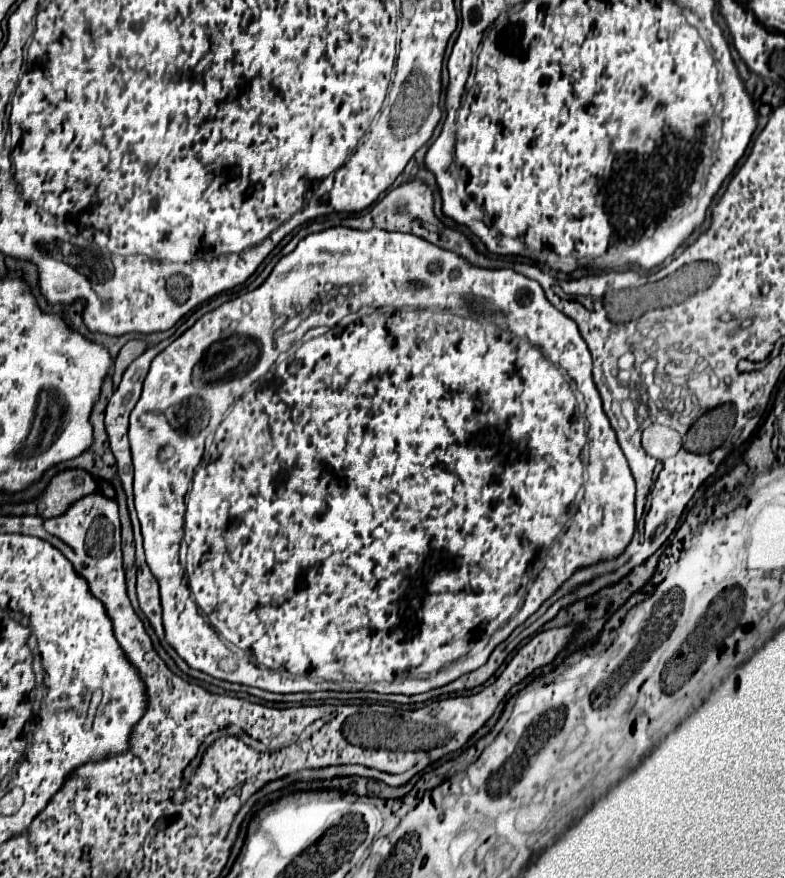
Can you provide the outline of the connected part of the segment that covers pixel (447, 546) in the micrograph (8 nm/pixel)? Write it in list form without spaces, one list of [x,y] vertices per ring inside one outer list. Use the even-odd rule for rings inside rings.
[[[335,226],[335,228],[327,228],[327,230],[323,230],[323,232],[317,232],[317,234],[309,234],[309,236],[307,236],[307,238],[303,238],[303,240],[301,240],[301,242],[299,242],[299,244],[297,244],[297,248],[295,248],[295,250],[293,250],[293,252],[291,252],[291,254],[287,254],[287,256],[285,256],[285,258],[281,258],[281,260],[279,260],[279,264],[277,264],[277,266],[275,266],[275,268],[273,268],[273,272],[271,272],[271,274],[269,274],[269,278],[267,278],[267,280],[265,280],[265,282],[263,282],[263,284],[261,284],[261,286],[259,286],[259,288],[255,288],[255,290],[253,290],[253,292],[247,292],[247,294],[241,294],[241,296],[239,296],[239,298],[235,298],[235,300],[229,300],[229,302],[225,302],[225,304],[223,304],[223,306],[219,306],[219,308],[217,308],[217,310],[213,310],[213,312],[209,312],[209,314],[205,314],[205,316],[201,316],[201,318],[199,318],[199,320],[197,320],[197,322],[195,322],[195,324],[193,324],[193,326],[191,326],[191,328],[189,328],[189,330],[185,330],[185,332],[183,332],[183,334],[181,334],[181,336],[179,336],[179,338],[177,338],[177,340],[175,340],[175,342],[171,342],[171,344],[169,344],[169,346],[167,346],[167,348],[165,348],[165,350],[163,350],[163,352],[161,352],[161,354],[157,354],[157,356],[155,356],[155,358],[153,358],[153,362],[151,362],[151,370],[149,370],[149,374],[147,374],[147,378],[145,378],[145,384],[143,384],[143,394],[141,394],[141,398],[139,398],[139,402],[137,402],[137,406],[135,406],[135,408],[133,408],[133,412],[131,412],[131,420],[129,420],[129,444],[131,444],[131,454],[133,454],[133,466],[135,466],[135,508],[137,508],[137,514],[139,514],[139,522],[141,522],[141,532],[143,532],[143,540],[145,540],[145,558],[146,558],[146,562],[147,562],[147,565],[148,565],[148,566],[149,566],[149,568],[151,568],[151,572],[153,572],[153,574],[155,574],[155,578],[157,578],[157,582],[158,582],[158,584],[159,584],[159,592],[160,592],[160,600],[161,600],[161,606],[163,606],[163,626],[165,626],[165,640],[167,640],[167,642],[169,642],[169,644],[171,644],[171,646],[173,646],[173,648],[175,648],[175,652],[177,652],[177,654],[179,654],[179,656],[181,656],[181,658],[183,658],[183,660],[185,660],[185,662],[187,662],[187,664],[189,664],[189,666],[191,666],[191,668],[195,668],[195,670],[201,670],[201,672],[205,672],[205,674],[209,674],[209,676],[213,676],[213,678],[221,678],[221,680],[227,680],[227,682],[237,682],[237,684],[247,684],[247,686],[257,686],[257,688],[261,688],[261,690],[269,690],[269,692],[281,692],[281,694],[289,694],[289,692],[317,692],[317,691],[329,691],[329,690],[330,690],[330,691],[345,691],[345,692],[355,692],[355,691],[373,691],[373,692],[383,692],[383,694],[419,694],[419,692],[428,692],[428,691],[430,691],[430,690],[432,690],[432,689],[435,689],[435,688],[439,688],[439,687],[442,687],[442,686],[443,686],[443,685],[445,685],[445,684],[449,684],[449,682],[451,682],[451,680],[455,680],[455,678],[459,678],[459,676],[461,676],[461,674],[465,674],[465,672],[471,672],[471,670],[475,670],[475,668],[479,668],[479,666],[481,666],[481,664],[483,664],[483,662],[485,662],[485,660],[487,660],[487,658],[489,658],[489,654],[491,654],[491,648],[489,648],[489,650],[485,650],[485,648],[486,648],[486,647],[487,647],[487,644],[489,644],[489,638],[491,638],[491,636],[493,636],[493,634],[495,634],[495,632],[497,632],[497,630],[499,630],[499,628],[503,628],[503,627],[504,627],[504,626],[505,626],[505,634],[503,634],[503,636],[501,636],[501,640],[499,640],[499,642],[503,642],[503,640],[505,640],[505,638],[507,638],[507,636],[509,636],[509,634],[511,634],[511,632],[513,632],[513,630],[515,630],[515,628],[517,628],[517,626],[519,626],[519,624],[523,624],[523,622],[525,622],[525,620],[527,620],[527,618],[529,618],[529,616],[531,616],[531,614],[533,614],[533,612],[537,612],[537,608],[539,608],[539,606],[541,606],[541,604],[543,604],[543,602],[545,602],[545,600],[547,600],[547,598],[549,598],[549,596],[551,596],[551,594],[553,594],[553,592],[555,592],[555,590],[557,590],[557,588],[559,588],[559,586],[561,586],[561,584],[563,584],[563,582],[565,582],[565,580],[567,580],[567,578],[569,578],[569,576],[571,576],[571,574],[573,574],[573,572],[575,572],[575,570],[577,570],[577,568],[581,568],[581,566],[587,566],[587,564],[595,564],[595,562],[599,562],[599,560],[605,560],[605,558],[613,558],[613,556],[617,556],[617,554],[621,554],[621,552],[623,552],[623,548],[625,548],[625,546],[627,546],[627,544],[629,544],[629,540],[631,540],[631,536],[633,536],[633,530],[635,530],[635,482],[633,482],[633,476],[631,476],[631,470],[629,470],[629,464],[627,464],[627,462],[625,462],[625,456],[623,456],[623,452],[621,452],[621,448],[619,448],[619,442],[617,442],[617,438],[615,438],[615,430],[613,430],[613,428],[611,428],[611,424],[609,424],[609,418],[607,418],[607,416],[605,416],[605,412],[603,412],[603,406],[601,406],[601,398],[599,398],[599,392],[597,392],[597,388],[595,388],[595,382],[593,382],[593,376],[591,376],[591,354],[589,354],[589,350],[587,350],[587,344],[585,344],[585,340],[583,340],[583,338],[581,338],[581,334],[579,334],[579,328],[577,328],[577,324],[575,324],[575,322],[573,322],[573,320],[571,320],[571,318],[569,318],[569,316],[565,316],[565,314],[563,314],[563,312],[559,312],[559,310],[557,310],[557,308],[555,308],[555,306],[553,306],[553,304],[551,304],[551,302],[549,302],[549,300],[547,300],[547,298],[545,298],[545,292],[543,292],[543,288],[541,288],[541,286],[539,286],[539,284],[537,284],[537,282],[535,282],[535,280],[531,280],[531,278],[527,278],[527,276],[521,276],[521,274],[517,274],[517,272],[515,272],[515,270],[511,270],[511,268],[501,268],[501,270],[485,270],[485,268],[479,268],[479,266],[473,266],[473,264],[469,264],[469,262],[465,262],[465,260],[463,260],[463,258],[461,258],[461,256],[457,256],[457,254],[451,254],[451,252],[449,252],[449,250],[441,250],[441,248],[437,248],[437,246],[433,246],[433,244],[431,244],[431,242],[425,242],[425,240],[423,240],[423,238],[417,238],[417,236],[413,236],[413,234],[403,234],[403,232],[387,232],[387,230],[381,230],[381,228],[371,228],[371,230],[351,230],[351,228],[345,228],[345,226]],[[335,286],[357,286],[357,292],[360,292],[360,293],[358,293],[358,294],[357,294],[357,295],[355,295],[355,296],[356,296],[356,297],[355,297],[355,300],[356,300],[356,303],[357,303],[357,304],[358,304],[358,305],[359,305],[359,306],[363,306],[363,305],[365,305],[365,306],[371,306],[371,307],[373,307],[373,308],[383,308],[383,307],[386,307],[386,308],[392,308],[392,309],[393,309],[393,312],[385,312],[385,314],[383,314],[383,312],[375,312],[375,314],[372,314],[372,315],[370,315],[370,316],[369,316],[369,317],[364,317],[364,318],[363,318],[363,319],[362,319],[362,320],[361,320],[361,321],[360,321],[360,322],[361,322],[361,323],[359,323],[359,324],[358,324],[358,328],[357,328],[357,323],[352,323],[352,324],[350,324],[350,325],[348,325],[348,326],[347,326],[347,327],[345,327],[345,328],[343,328],[343,329],[342,329],[342,330],[341,330],[341,331],[340,331],[340,332],[339,332],[339,333],[338,333],[338,334],[335,334],[335,336],[319,336],[319,337],[316,337],[316,338],[313,338],[313,339],[311,339],[311,340],[309,340],[309,342],[304,342],[304,343],[303,343],[303,345],[302,345],[302,346],[301,346],[301,348],[299,348],[299,350],[297,350],[297,354],[295,354],[295,356],[293,356],[293,358],[291,358],[291,360],[287,360],[287,362],[283,362],[283,364],[279,364],[279,366],[277,366],[277,368],[275,368],[275,370],[273,370],[273,378],[271,378],[271,380],[265,380],[265,382],[263,382],[263,380],[262,380],[262,379],[261,379],[261,380],[257,380],[257,378],[259,378],[259,376],[263,376],[263,374],[265,374],[265,372],[267,372],[267,370],[269,370],[269,366],[271,366],[271,364],[273,364],[273,362],[275,362],[275,358],[277,358],[277,356],[279,356],[279,352],[285,352],[285,350],[289,350],[289,348],[291,348],[291,346],[293,346],[293,342],[297,342],[297,340],[301,340],[301,338],[303,338],[303,334],[305,334],[305,332],[307,332],[307,330],[309,330],[309,328],[315,328],[315,326],[319,326],[319,324],[325,324],[325,326],[335,326],[335,324],[337,324],[337,322],[339,322],[339,320],[341,320],[341,318],[343,318],[343,306],[337,306],[337,302],[335,302],[335,298],[343,298],[343,294],[341,294],[341,288],[335,288]],[[310,304],[311,304],[311,306],[313,306],[313,308],[311,308],[311,310],[303,310],[303,306],[309,306],[309,305],[310,305]],[[233,334],[243,334],[243,336],[249,336],[249,338],[253,338],[253,342],[257,342],[257,346],[261,346],[261,358],[257,358],[257,366],[253,366],[253,370],[249,370],[249,374],[245,374],[245,378],[231,378],[231,380],[215,380],[215,382],[207,382],[207,384],[203,384],[203,386],[195,386],[195,382],[193,382],[193,384],[191,384],[191,372],[193,372],[193,368],[195,368],[195,364],[197,364],[197,362],[199,362],[199,360],[201,360],[201,358],[203,358],[203,352],[205,352],[205,350],[207,350],[207,348],[209,348],[209,346],[211,346],[211,344],[215,344],[215,342],[219,342],[219,340],[225,340],[225,338],[229,338],[229,336],[233,336]],[[501,336],[502,336],[502,337],[503,337],[503,342],[507,342],[507,340],[509,340],[509,342],[510,342],[510,341],[512,341],[512,338],[513,338],[513,350],[507,350],[507,348],[499,348],[499,346],[497,346],[497,344],[499,344],[499,339],[500,339],[500,338],[501,338]],[[588,463],[589,463],[589,466],[587,466],[587,472],[589,472],[589,478],[587,478],[587,482],[585,482],[585,484],[583,484],[583,472],[584,472],[584,467],[585,467],[585,465],[586,465],[586,464],[588,464]],[[581,484],[583,484],[583,486],[585,486],[585,494],[583,494],[583,498],[581,498],[581,502],[579,502],[579,508],[577,508],[577,507],[578,507],[578,505],[577,505],[577,503],[578,503],[578,501],[576,501],[576,500],[577,500],[577,496],[578,496],[578,494],[579,494],[579,491],[578,491],[578,490],[579,490],[579,488],[581,488]],[[182,539],[183,539],[183,540],[185,540],[185,542],[187,542],[187,574],[189,574],[189,584],[186,584],[186,579],[185,579],[185,577],[184,577],[184,574],[185,574],[185,569],[184,569],[184,567],[183,567],[183,566],[182,566],[182,564],[181,564],[181,563],[180,563],[180,559],[179,559],[179,549],[180,549],[180,546],[181,546],[181,542],[182,542]],[[549,546],[551,546],[551,554],[549,554],[549,558],[547,558],[547,566],[545,566],[545,568],[543,568],[543,570],[541,570],[541,572],[539,572],[539,576],[537,576],[537,578],[535,578],[535,574],[537,574],[537,572],[535,572],[535,566],[537,566],[537,562],[543,562],[543,558],[545,558],[545,552],[547,552],[547,548],[549,548]],[[441,550],[443,550],[443,552],[447,552],[447,558],[443,558],[443,560],[441,560],[441,562],[439,562],[439,552],[441,552]],[[199,608],[201,608],[201,610],[203,610],[203,612],[205,612],[205,614],[207,614],[207,618],[201,618],[201,614],[199,614]],[[219,636],[223,636],[223,638],[225,638],[225,640],[229,640],[229,642],[233,642],[233,644],[235,644],[235,646],[237,646],[237,648],[241,648],[241,650],[245,650],[245,652],[247,652],[247,656],[243,656],[243,658],[237,658],[237,654],[235,654],[235,652],[231,652],[231,650],[229,650],[229,648],[227,648],[227,646],[225,646],[225,642],[223,642],[223,640],[221,640],[221,638],[219,638]],[[449,656],[453,656],[453,658],[455,658],[455,656],[459,656],[459,658],[457,658],[457,662],[449,662]],[[223,658],[235,658],[235,660],[237,660],[237,670],[233,670],[233,672],[225,672],[225,670],[221,670],[221,668],[219,668],[219,664],[221,664],[221,660],[223,660]]]

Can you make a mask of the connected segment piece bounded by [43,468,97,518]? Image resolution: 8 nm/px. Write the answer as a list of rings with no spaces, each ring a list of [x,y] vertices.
[[[71,468],[71,470],[61,470],[57,472],[45,492],[45,518],[57,516],[65,512],[65,506],[69,506],[69,502],[75,502],[75,498],[81,498],[81,494],[89,494],[97,490],[97,482],[95,478],[79,468]]]

